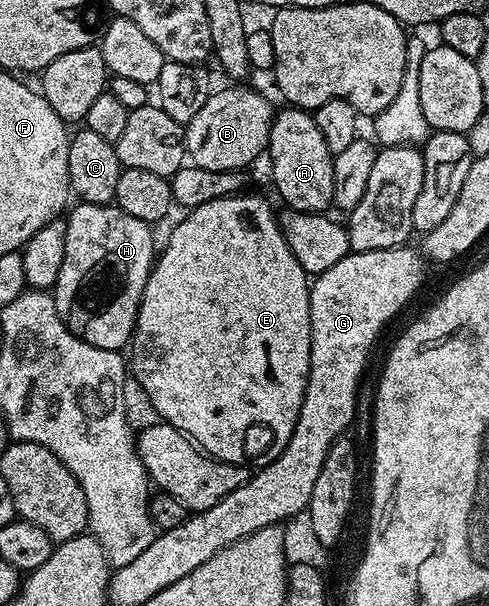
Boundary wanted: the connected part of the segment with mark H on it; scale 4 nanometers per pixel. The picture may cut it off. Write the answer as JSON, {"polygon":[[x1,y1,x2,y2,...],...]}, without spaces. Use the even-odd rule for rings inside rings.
{"polygon":[[81,202,75,206,66,215,66,257,62,257,62,269,54,288,56,308,64,324,82,341,98,349,123,352,132,341,144,286,158,255,158,243,152,240,150,224,130,217,118,206]]}

